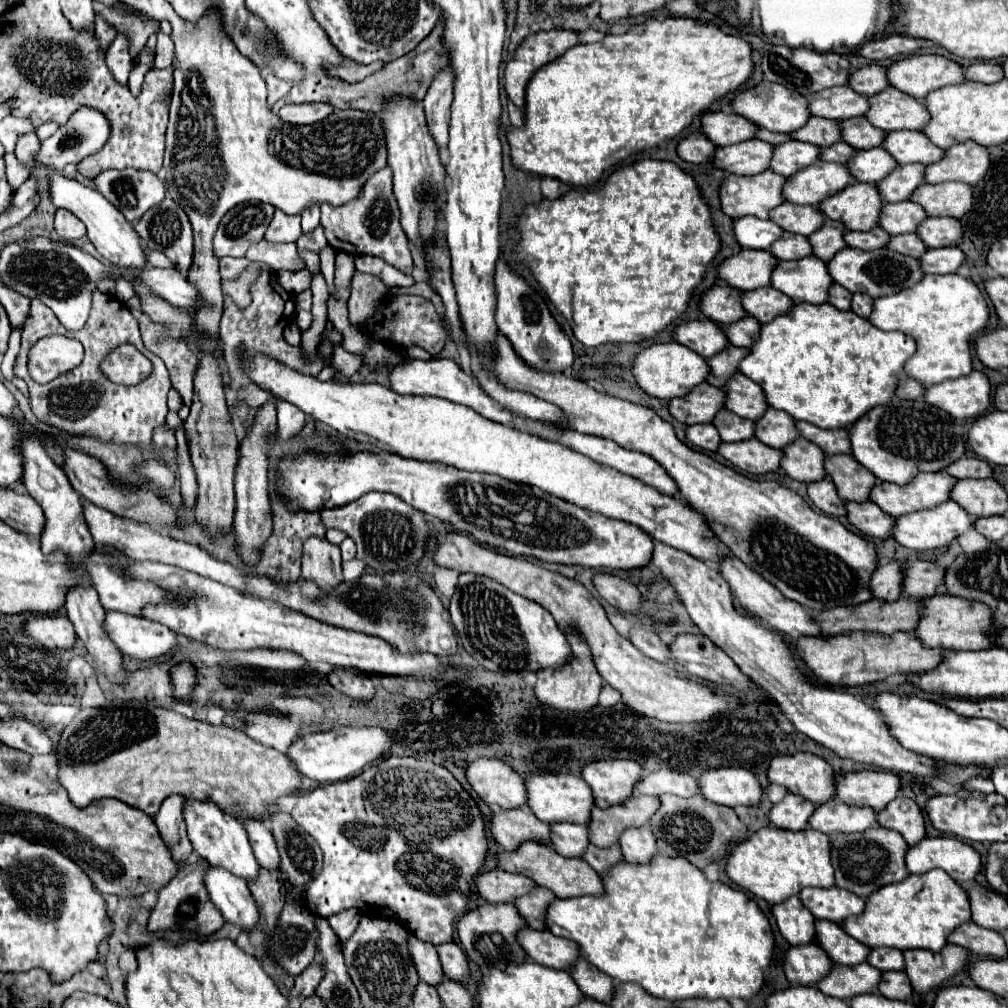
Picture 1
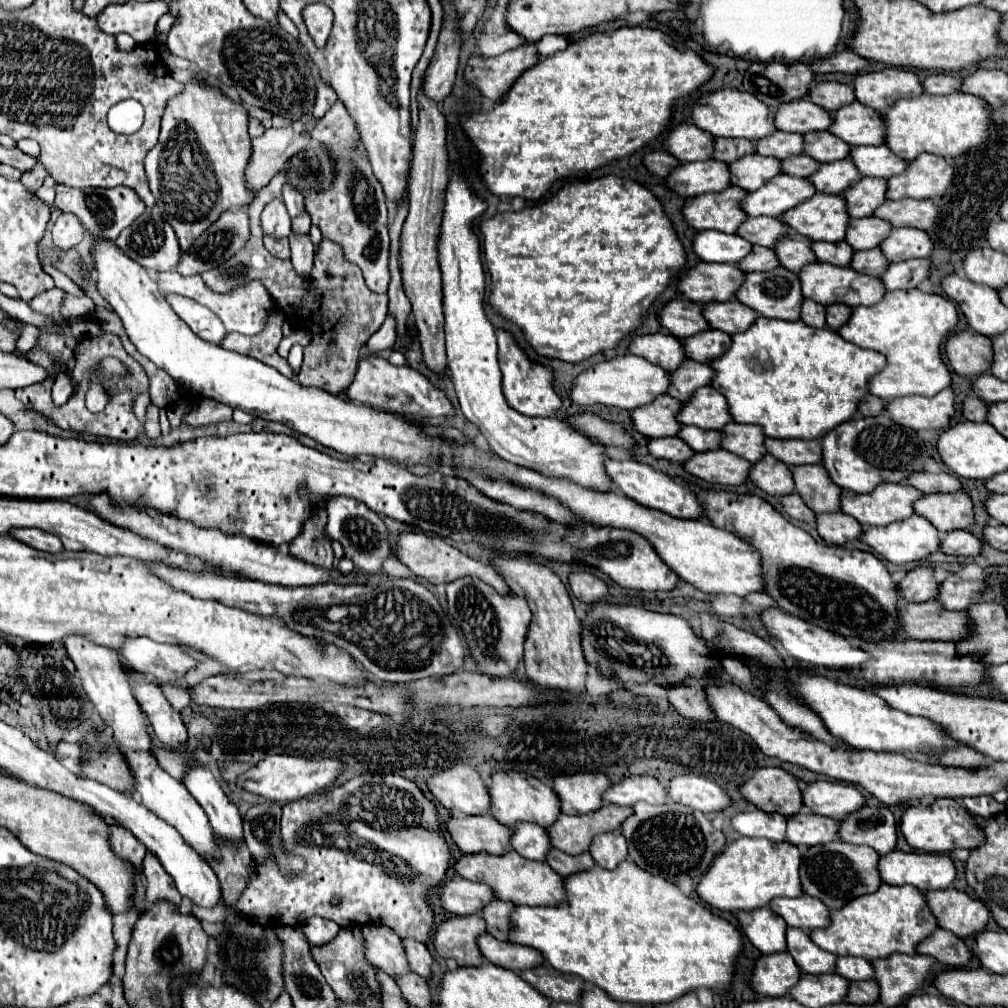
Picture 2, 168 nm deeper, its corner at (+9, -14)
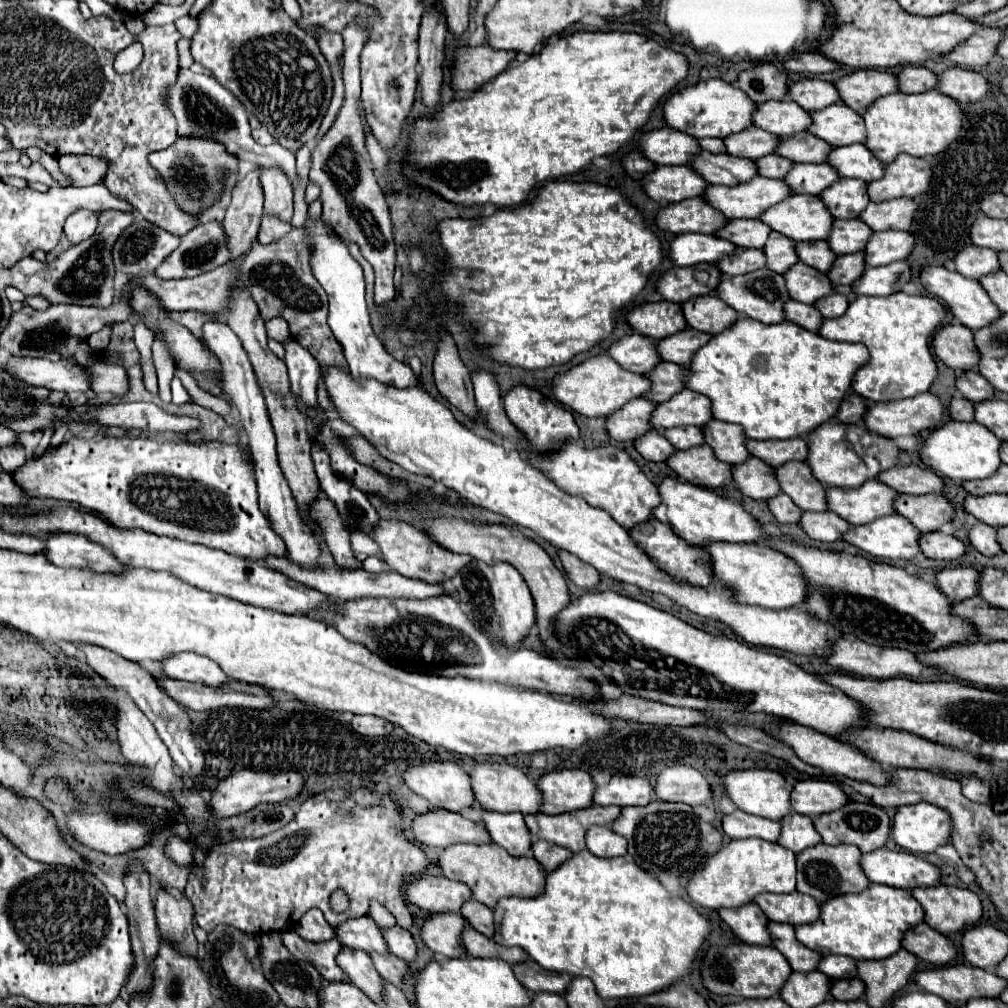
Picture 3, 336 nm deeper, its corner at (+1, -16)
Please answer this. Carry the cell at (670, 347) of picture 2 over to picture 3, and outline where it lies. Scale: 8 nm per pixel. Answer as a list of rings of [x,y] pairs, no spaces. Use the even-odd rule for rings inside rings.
[[[631,334],[623,336],[621,340],[613,342],[607,350],[607,356],[613,358],[621,368],[635,372],[635,374],[645,374],[649,368],[655,368],[661,360],[655,354],[657,348],[653,348],[655,340],[649,340],[647,336],[641,334]]]

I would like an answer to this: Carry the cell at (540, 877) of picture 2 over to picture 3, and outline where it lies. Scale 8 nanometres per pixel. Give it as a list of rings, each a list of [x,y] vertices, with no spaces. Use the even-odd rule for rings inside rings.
[[[493,842],[479,846],[451,844],[439,854],[437,864],[445,878],[467,884],[469,890],[473,892],[473,898],[489,908],[493,908],[493,904],[497,904],[497,900],[505,896],[521,896],[521,898],[537,896],[545,886],[545,872],[537,864],[537,860],[533,860],[533,856],[511,856]]]

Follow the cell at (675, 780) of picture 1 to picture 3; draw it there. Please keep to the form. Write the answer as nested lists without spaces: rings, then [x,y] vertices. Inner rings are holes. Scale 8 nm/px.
[[[615,774],[607,786],[599,786],[593,802],[599,806],[645,806],[653,800],[653,786],[645,778]]]

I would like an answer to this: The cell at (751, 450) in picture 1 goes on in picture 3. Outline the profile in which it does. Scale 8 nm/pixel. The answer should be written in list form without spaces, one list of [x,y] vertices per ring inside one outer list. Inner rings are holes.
[[[707,444],[693,446],[689,450],[675,450],[665,464],[689,484],[697,484],[703,488],[719,488],[731,480],[729,464],[721,464],[721,460],[713,460]]]

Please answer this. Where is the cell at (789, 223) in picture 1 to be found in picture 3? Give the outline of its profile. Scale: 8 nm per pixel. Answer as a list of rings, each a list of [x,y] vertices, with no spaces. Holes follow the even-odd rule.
[[[729,220],[725,226],[721,226],[715,236],[733,242],[739,248],[763,248],[765,240],[769,236],[767,224],[761,224],[761,220]]]

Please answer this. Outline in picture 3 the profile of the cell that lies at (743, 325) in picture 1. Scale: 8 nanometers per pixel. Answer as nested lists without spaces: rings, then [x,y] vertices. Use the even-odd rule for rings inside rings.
[[[687,328],[673,336],[657,340],[655,346],[657,346],[657,354],[663,362],[673,362],[673,364],[685,368],[685,364],[689,364],[689,356],[693,356],[693,352],[697,348],[701,348],[701,344],[705,344],[705,340],[709,340],[709,334]]]

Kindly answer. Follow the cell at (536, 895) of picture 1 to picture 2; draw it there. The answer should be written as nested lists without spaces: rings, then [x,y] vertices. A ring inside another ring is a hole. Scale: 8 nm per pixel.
[[[493,900],[483,908],[483,918],[487,922],[487,932],[497,940],[509,940],[511,932],[511,914],[515,910],[513,902]]]

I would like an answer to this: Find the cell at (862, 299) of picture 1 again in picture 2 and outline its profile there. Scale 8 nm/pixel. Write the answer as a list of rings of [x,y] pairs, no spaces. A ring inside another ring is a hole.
[[[845,304],[827,306],[827,326],[833,330],[839,330],[841,326],[845,326],[849,322],[851,312],[853,312],[853,308],[849,308]]]

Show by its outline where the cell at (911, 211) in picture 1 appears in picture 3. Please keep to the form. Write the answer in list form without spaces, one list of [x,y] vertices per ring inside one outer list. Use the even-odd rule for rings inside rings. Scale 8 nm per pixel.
[[[857,218],[855,220],[833,220],[831,232],[827,236],[827,244],[835,254],[851,254],[859,252],[861,244],[869,240],[873,232],[865,228]]]

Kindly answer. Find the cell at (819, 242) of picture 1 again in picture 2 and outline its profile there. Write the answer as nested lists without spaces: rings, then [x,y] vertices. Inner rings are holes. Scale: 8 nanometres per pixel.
[[[793,230],[781,238],[781,242],[773,248],[779,262],[787,268],[787,270],[793,270],[793,272],[799,272],[803,266],[811,264],[811,262],[817,262],[815,254],[813,254],[813,240],[801,236],[801,234],[793,234]]]

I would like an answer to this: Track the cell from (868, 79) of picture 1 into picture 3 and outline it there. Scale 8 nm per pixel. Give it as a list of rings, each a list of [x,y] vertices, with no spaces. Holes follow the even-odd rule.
[[[801,78],[789,84],[787,98],[797,102],[807,112],[841,102],[841,98],[837,98],[837,90],[833,88],[833,84],[819,78]]]

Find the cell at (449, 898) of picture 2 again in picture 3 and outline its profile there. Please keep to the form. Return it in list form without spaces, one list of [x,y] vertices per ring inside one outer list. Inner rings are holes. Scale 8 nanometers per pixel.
[[[421,874],[405,886],[407,902],[427,912],[459,912],[461,904],[471,898],[469,888],[445,876]]]

